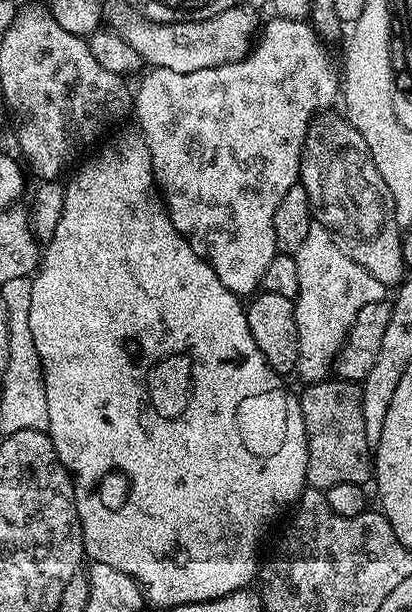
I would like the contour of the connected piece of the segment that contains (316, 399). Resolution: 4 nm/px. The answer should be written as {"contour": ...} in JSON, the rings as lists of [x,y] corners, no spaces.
{"contour":[[[327,379],[306,385],[300,393],[302,418],[306,428],[308,463],[306,483],[311,489],[325,490],[336,483],[365,486],[372,477],[372,447],[364,431],[362,386],[353,381]]]}

